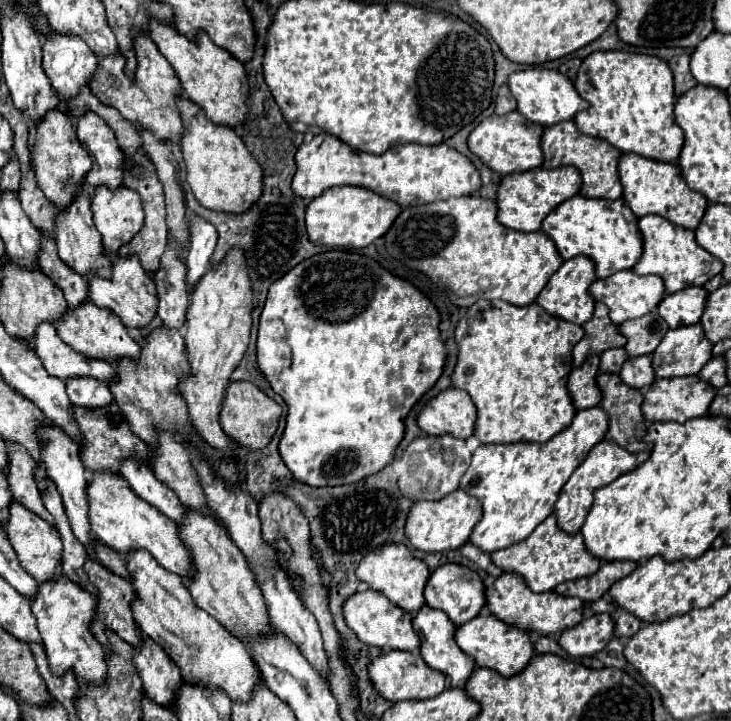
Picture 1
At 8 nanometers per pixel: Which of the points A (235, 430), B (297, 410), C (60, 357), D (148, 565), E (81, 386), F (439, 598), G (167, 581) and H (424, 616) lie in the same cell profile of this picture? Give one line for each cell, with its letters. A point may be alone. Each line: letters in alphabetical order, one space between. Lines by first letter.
A
B
C
D G
E
F
H

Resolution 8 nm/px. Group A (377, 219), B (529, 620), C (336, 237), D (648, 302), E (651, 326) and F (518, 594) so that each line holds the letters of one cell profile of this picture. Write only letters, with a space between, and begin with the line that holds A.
A C
B F
D
E

